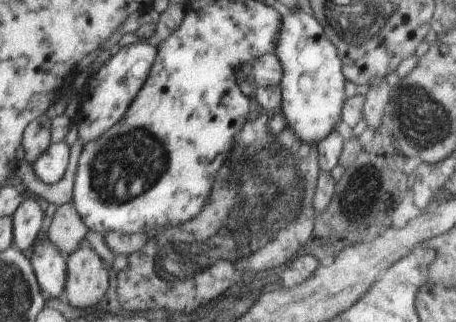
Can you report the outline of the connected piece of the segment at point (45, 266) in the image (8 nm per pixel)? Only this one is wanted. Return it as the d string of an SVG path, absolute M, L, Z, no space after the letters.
M52 242L36 243L32 256L32 265L39 276L40 289L50 297L64 296L67 278L67 258L55 249Z

